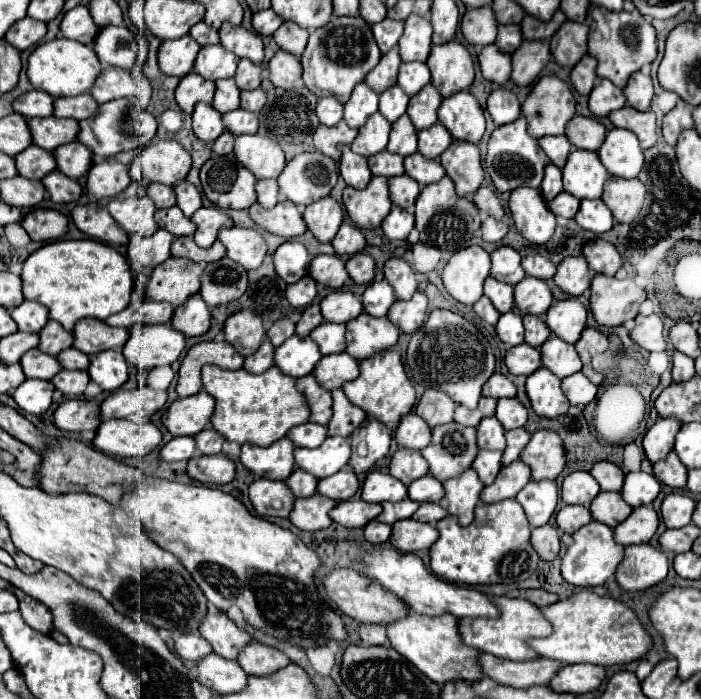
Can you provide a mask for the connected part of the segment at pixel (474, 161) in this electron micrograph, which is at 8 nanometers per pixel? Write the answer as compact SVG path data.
M453 140L451 146L441 154L441 164L447 176L455 184L459 196L473 194L483 182L483 166L479 148L471 142Z

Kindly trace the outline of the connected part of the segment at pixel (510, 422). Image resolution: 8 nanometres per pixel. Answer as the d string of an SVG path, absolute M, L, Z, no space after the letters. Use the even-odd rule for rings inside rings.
M503 398L497 402L495 418L501 422L505 430L521 428L527 422L527 410L517 398Z

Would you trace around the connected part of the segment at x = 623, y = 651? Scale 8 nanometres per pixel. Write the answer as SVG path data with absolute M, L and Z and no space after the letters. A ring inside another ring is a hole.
M583 590L571 598L559 600L543 608L543 614L553 624L553 634L547 638L529 640L529 644L541 656L559 660L561 664L629 664L633 660L643 658L653 648L651 634L643 628L637 614L629 606L613 598L601 598L591 590Z

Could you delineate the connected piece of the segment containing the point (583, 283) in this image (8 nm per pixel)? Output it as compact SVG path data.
M567 256L559 266L553 282L569 296L581 296L591 284L591 272L583 256Z

